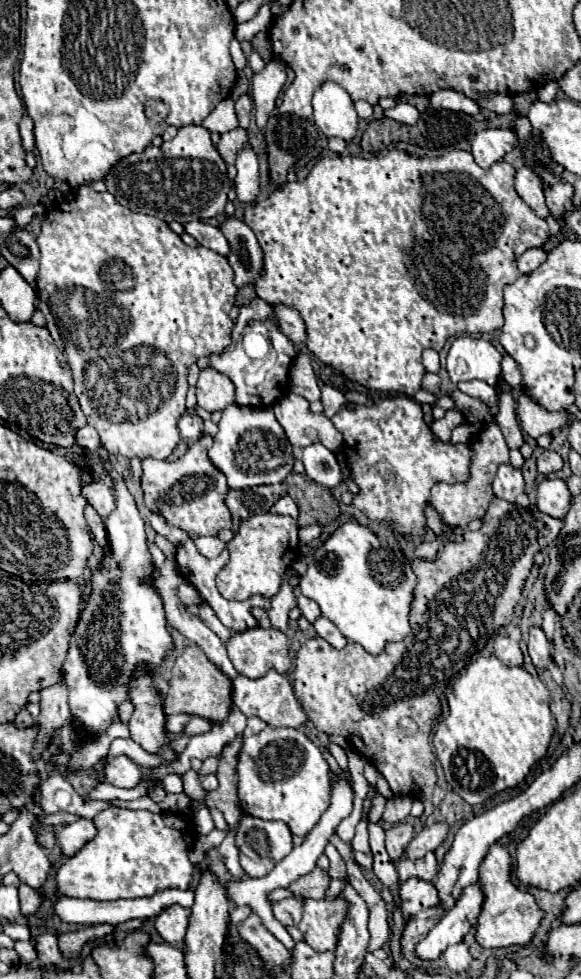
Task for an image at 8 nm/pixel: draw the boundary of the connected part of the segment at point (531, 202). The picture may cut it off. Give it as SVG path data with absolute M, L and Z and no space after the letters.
M530 166L516 170L516 192L528 206L532 206L536 210L538 216L546 218L550 214L546 208L546 202L544 202L542 182Z

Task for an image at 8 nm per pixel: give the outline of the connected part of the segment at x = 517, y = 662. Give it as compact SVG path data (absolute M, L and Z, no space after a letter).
M496 636L494 638L494 654L506 664L506 666L522 666L522 650L518 642L510 640L508 636Z

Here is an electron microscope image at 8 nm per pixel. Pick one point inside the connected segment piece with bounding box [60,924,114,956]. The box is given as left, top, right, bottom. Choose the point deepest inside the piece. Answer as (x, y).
(70, 944)

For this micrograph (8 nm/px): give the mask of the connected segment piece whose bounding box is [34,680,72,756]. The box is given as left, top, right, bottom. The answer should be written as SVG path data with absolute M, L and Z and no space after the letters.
M58 680L54 686L44 688L40 694L42 694L42 700L40 700L42 712L36 718L36 724L40 728L38 742L34 748L36 756L48 742L48 736L54 728L60 728L60 726L72 722L72 714L68 708L68 688L64 688L64 680Z

